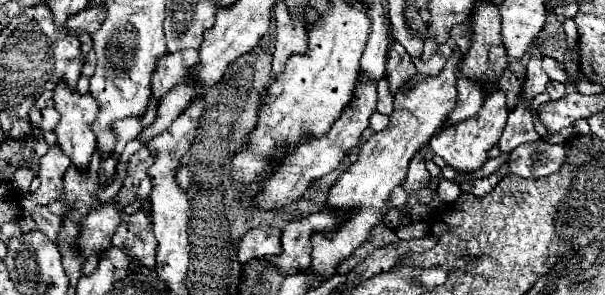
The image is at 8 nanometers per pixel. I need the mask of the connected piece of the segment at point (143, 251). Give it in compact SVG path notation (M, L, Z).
M138 210L134 214L120 214L120 230L116 230L112 244L122 246L128 242L132 246L132 254L146 268L156 266L156 238L152 232L152 214L150 210Z

